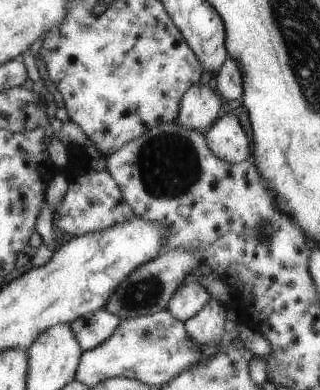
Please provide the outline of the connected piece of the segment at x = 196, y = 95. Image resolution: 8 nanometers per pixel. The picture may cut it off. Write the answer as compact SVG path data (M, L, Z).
M193 83L180 99L175 122L185 129L201 131L209 129L221 114L221 97L211 84Z

